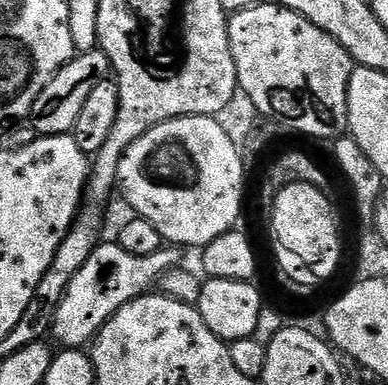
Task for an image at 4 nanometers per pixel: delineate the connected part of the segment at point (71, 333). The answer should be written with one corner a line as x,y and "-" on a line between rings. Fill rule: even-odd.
102,241
95,252
91,252
87,264
83,264
83,268
71,276
71,284
67,284
63,300
59,300
53,310
52,341
69,352
88,347
107,324
107,320
115,316
119,308
123,308
123,304
150,293
166,273
178,269
180,262
177,261
181,254
182,251
177,248
162,248
159,252
151,252
151,256
131,256
131,252
123,252
116,241

